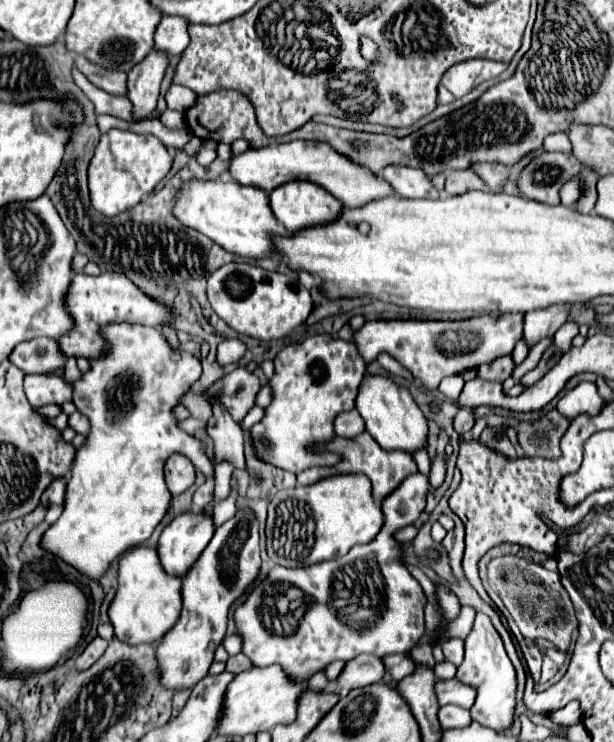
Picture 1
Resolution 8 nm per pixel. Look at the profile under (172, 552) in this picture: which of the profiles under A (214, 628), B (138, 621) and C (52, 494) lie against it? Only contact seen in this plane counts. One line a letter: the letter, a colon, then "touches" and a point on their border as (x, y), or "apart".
A: touches (201, 552)
B: touches (163, 566)
C: apart

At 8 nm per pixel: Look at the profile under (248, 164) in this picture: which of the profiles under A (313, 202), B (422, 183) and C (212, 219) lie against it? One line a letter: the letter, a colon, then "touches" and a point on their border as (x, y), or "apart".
A: touches (311, 182)
B: touches (388, 183)
C: touches (247, 185)

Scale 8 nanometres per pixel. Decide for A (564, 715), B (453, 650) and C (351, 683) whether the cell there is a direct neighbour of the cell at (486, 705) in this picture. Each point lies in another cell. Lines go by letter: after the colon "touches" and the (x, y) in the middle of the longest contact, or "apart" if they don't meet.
A: apart
B: touches (463, 653)
C: apart

